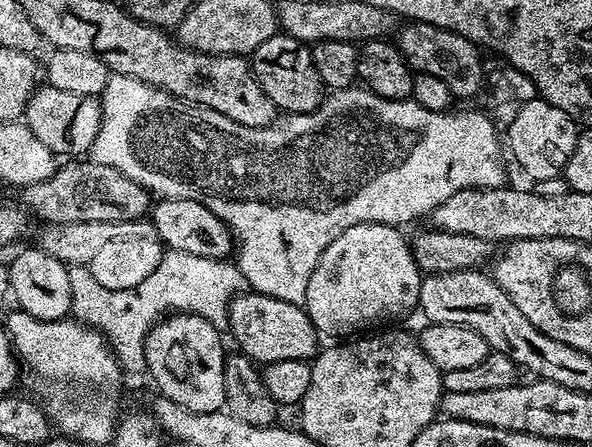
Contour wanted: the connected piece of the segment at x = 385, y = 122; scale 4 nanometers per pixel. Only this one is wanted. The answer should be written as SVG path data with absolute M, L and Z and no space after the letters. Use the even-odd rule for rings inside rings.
M109 75L106 82L106 90L98 97L100 102L100 129L98 138L94 138L91 159L97 160L100 164L114 166L126 178L141 184L147 188L149 193L159 194L164 198L175 198L178 200L197 200L202 202L234 233L235 243L238 251L235 253L234 262L242 270L245 285L253 292L261 292L270 298L282 298L282 302L303 305L306 298L306 286L310 274L314 274L314 266L318 266L318 258L350 226L355 224L390 224L393 226L405 226L411 220L419 216L427 217L450 194L458 194L458 190L467 188L499 188L505 183L504 168L496 159L500 156L500 144L496 141L498 129L492 119L483 110L476 112L435 112L426 110L416 100L387 100L378 94L374 94L369 88L353 86L350 88L338 88L329 91L324 101L313 112L293 112L281 115L264 128L251 128L242 126L226 114L218 114L218 110L201 108L199 104L190 104L187 100L180 100L164 92L160 88L150 86L138 78L129 76Z

